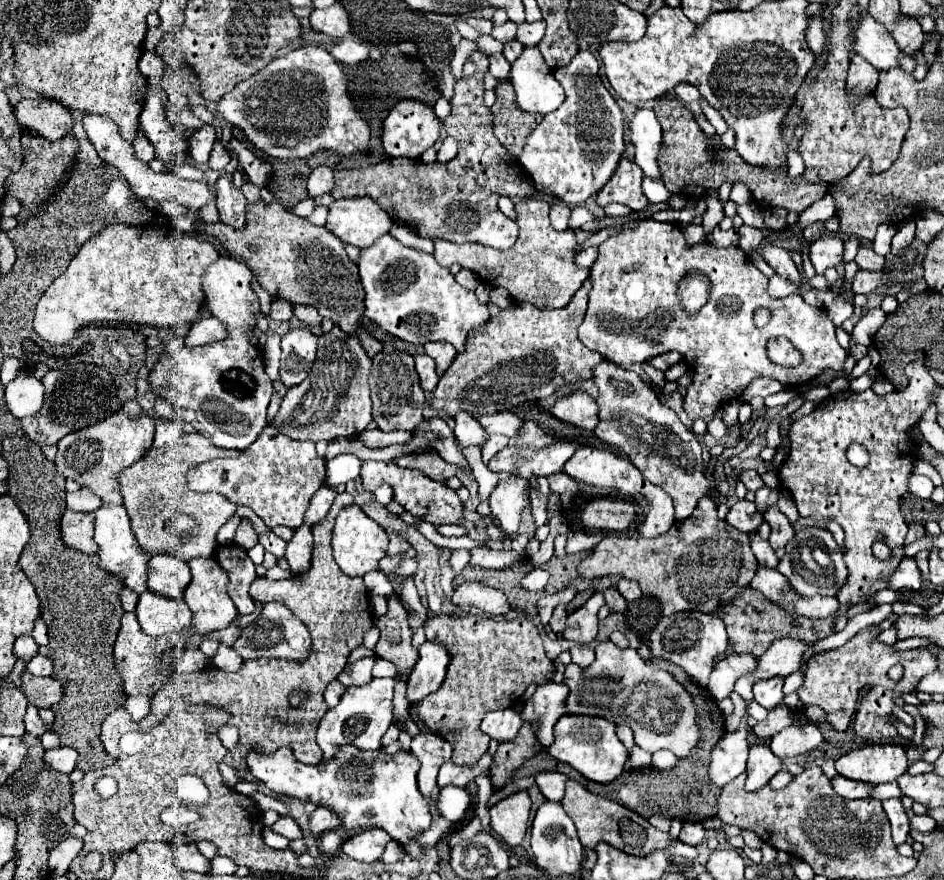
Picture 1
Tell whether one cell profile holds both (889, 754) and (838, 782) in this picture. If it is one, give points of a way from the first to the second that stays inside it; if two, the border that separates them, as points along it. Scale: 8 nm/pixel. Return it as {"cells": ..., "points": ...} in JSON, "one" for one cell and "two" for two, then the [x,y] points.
{"cells":"two","points":[[837,774],[842,775],[844,778],[847,779],[854,779],[856,782],[869,782],[877,785]]}

